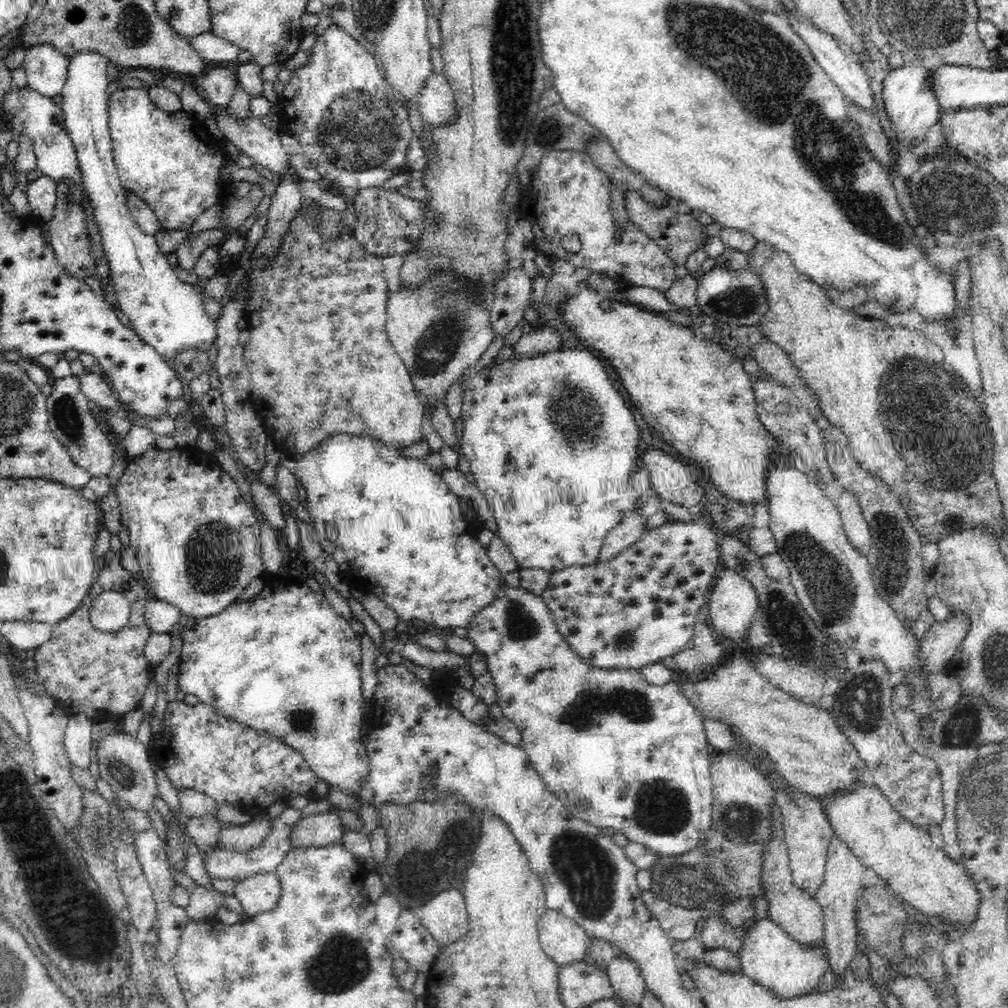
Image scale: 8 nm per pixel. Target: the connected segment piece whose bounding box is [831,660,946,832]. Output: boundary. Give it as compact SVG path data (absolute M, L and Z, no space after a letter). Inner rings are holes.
M861 661L858 668L847 670L839 678L839 688L834 699L832 715L836 717L838 729L846 736L856 749L858 756L864 761L866 768L862 773L862 782L868 787L880 790L900 815L922 829L938 827L944 818L946 804L943 802L943 785L939 766L927 756L918 754L906 744L902 732L897 728L895 711L892 710L892 696L895 683L882 665L873 661Z

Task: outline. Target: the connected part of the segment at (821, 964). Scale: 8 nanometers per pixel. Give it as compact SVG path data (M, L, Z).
M768 919L757 920L750 930L745 950L739 956L740 972L743 975L774 991L782 1000L787 997L806 996L816 990L820 977L830 968L828 945L825 942L817 945L798 942L793 934L786 933L781 925Z

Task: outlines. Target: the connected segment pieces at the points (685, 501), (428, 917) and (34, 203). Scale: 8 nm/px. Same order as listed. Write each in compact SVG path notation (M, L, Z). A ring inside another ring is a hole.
M648 450L642 454L642 467L648 471L649 481L657 496L678 506L694 508L704 496L704 488L692 477L690 467L668 456L662 450Z
M459 890L440 892L424 906L414 908L414 911L442 948L461 940L469 932L469 913L463 892Z
M44 175L29 181L26 196L32 209L31 215L38 217L42 224L57 215L58 189L52 178Z

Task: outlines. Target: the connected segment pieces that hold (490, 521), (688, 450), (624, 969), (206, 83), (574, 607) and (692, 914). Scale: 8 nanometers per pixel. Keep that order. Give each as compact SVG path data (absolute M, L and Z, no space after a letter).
M446 469L441 477L449 486L449 489L459 497L465 497L472 501L474 511L485 521L485 525L493 532L497 532L497 522L489 509L489 504L486 504L486 497L480 492L475 483L470 483L466 480L465 474L459 469Z
M582 282L579 286L576 294L571 294L561 307L562 320L570 327L570 330L582 340L588 344L590 350L600 352L600 356L604 356L608 362L608 366L614 366L612 370L616 370L616 374L620 376L620 382L622 382L622 388L626 390L626 394L630 396L628 402L632 402L632 406L638 408L638 412L644 416L644 420L648 424L652 424L656 428L656 432L660 432L660 438L666 440L670 446L674 446L680 455L686 458L695 460L701 466L704 466L704 470L707 471L708 476L714 486L718 487L720 492L724 492L728 498L732 500L738 500L738 502L760 502L760 504L769 504L768 488L768 454L772 452L778 452L778 442L774 440L773 433L768 434L769 429L764 430L765 425L762 424L760 415L756 414L757 401L755 400L755 389L750 376L744 371L744 365L742 360L736 358L733 353L727 350L722 350L720 344L713 343L705 338L696 338L692 331L688 330L688 327L671 323L670 320L662 318L662 316L656 316L650 310L645 311L636 304L624 304L614 300L610 300L608 297L601 297L598 295L596 289L592 289L588 283Z
M621 953L612 959L607 967L610 984L613 985L617 996L621 997L616 1001L619 1004L624 1001L625 1006L641 1004L647 990L641 968L632 962L630 957Z
M220 66L218 68L210 68L201 79L202 88L206 92L206 101L212 105L226 105L232 98L234 92L234 78L236 78L232 68Z
M669 520L667 523L661 524L656 528L644 531L643 535L632 546L628 547L624 552L618 553L618 556L592 562L591 564L571 565L568 568L558 569L556 572L552 572L547 578L546 588L543 589L541 598L544 604L546 604L547 610L551 612L555 630L558 630L560 636L563 638L563 642L566 642L567 646L570 646L571 651L583 663L604 671L639 671L652 664L661 663L663 658L680 653L682 649L686 648L686 645L694 634L698 611L702 608L702 604L707 604L710 584L714 582L715 573L718 572L719 565L722 563L721 554L719 553L719 543L719 531L707 520L694 520L689 522Z
M642 891L641 898L670 940L687 941L698 933L700 920L705 915L700 909L682 908L650 891Z

